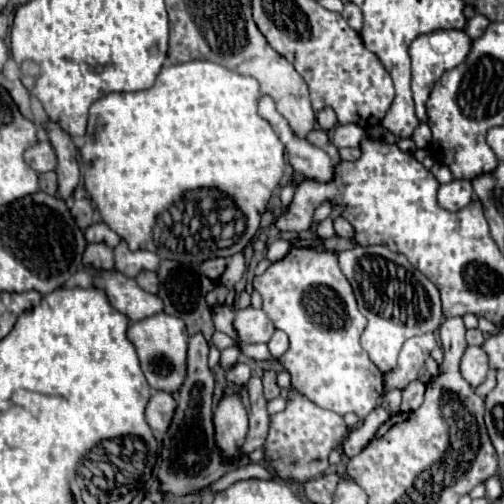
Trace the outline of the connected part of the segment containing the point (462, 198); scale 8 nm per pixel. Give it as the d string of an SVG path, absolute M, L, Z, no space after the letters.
M454 179L438 187L438 205L448 211L458 211L472 201L472 183L466 179Z

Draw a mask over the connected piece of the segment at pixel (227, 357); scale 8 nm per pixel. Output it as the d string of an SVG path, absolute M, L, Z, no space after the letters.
M230 347L230 349L224 349L222 351L222 357L220 357L220 367L224 371L228 371L230 367L234 367L238 363L238 357L240 357L240 351L236 347Z

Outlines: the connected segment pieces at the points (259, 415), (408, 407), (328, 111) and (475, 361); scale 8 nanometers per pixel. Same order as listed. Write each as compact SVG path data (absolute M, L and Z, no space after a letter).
M252 377L246 383L246 389L252 389L252 399L250 399L250 431L242 447L242 455L248 455L250 451L262 447L268 437L268 429L270 429L270 413L266 409L268 401L264 399L262 379Z
M412 381L402 389L402 405L400 411L414 411L420 407L424 395L424 383L422 381Z
M324 107L322 111L318 111L318 125L324 129L324 131L328 131L328 129L332 129L332 127L336 127L338 125L338 121L336 121L336 113L334 113L334 109L332 107Z
M468 347L462 357L462 377L472 385L478 387L484 383L488 373L488 355L482 351L482 347Z

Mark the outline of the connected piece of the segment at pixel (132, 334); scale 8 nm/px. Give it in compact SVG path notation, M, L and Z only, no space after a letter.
M158 313L148 319L136 321L128 329L128 339L134 343L140 367L152 389L174 393L182 387L186 379L186 347L188 347L188 331L182 319L174 319L172 315Z

